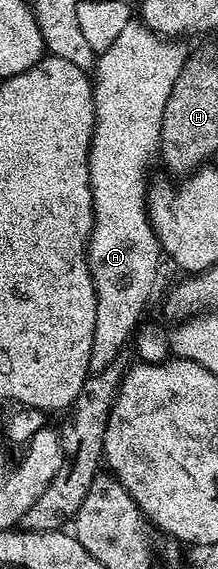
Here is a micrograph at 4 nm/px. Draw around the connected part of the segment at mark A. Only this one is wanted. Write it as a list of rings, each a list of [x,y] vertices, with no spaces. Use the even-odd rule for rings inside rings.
[[[131,19],[112,45],[100,53],[92,70],[94,134],[90,140],[88,171],[94,200],[94,226],[90,232],[90,243],[86,247],[86,261],[90,264],[92,283],[96,287],[96,335],[92,335],[91,373],[104,371],[112,359],[123,356],[122,348],[125,345],[127,347],[143,320],[142,312],[158,281],[160,246],[158,236],[150,226],[150,213],[146,209],[146,168],[159,152],[164,107],[168,103],[168,95],[172,95],[172,83],[176,83],[188,56],[187,50],[182,50],[178,45],[181,44],[177,40],[167,39]]]

